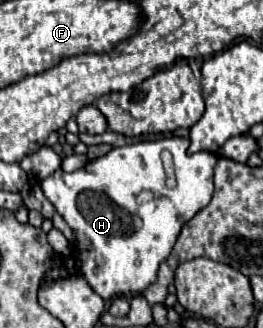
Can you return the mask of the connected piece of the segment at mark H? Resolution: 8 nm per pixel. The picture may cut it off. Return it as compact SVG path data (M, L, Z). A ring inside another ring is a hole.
M166 137L158 141L144 141L136 145L124 145L114 147L110 153L102 155L100 159L90 161L86 167L66 173L62 169L54 171L46 179L40 181L40 187L46 195L46 199L54 205L54 209L64 217L64 221L72 227L72 231L78 235L78 255L82 259L80 275L90 283L90 287L102 297L110 299L116 295L140 295L144 289L154 283L160 263L170 255L184 223L188 223L206 203L212 199L212 171L218 163L218 157L214 153L188 153L188 139L182 137ZM168 149L174 157L174 169L176 169L176 187L168 189L164 187L164 169L160 153ZM142 189L148 189L154 193L154 199L138 205L136 197Z

